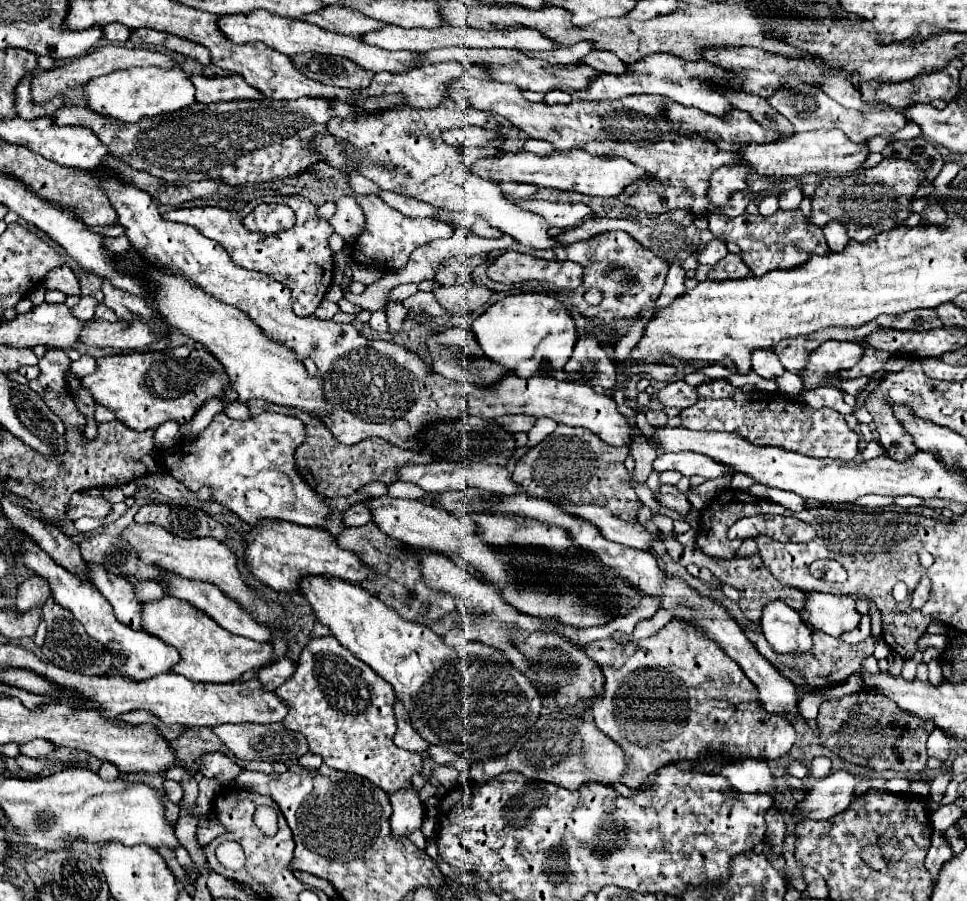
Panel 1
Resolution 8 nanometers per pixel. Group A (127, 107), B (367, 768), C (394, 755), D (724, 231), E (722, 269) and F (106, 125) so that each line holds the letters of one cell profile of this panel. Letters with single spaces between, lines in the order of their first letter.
A
B C
D
E
F

